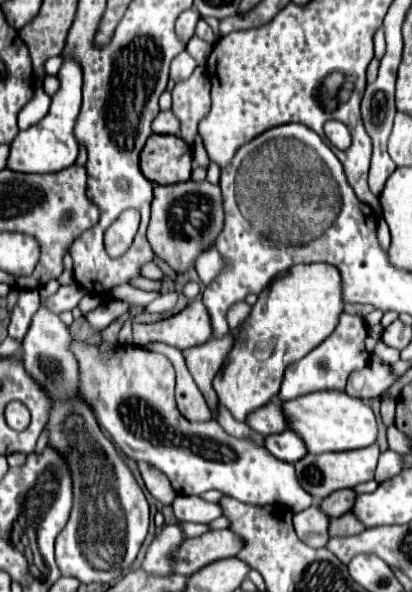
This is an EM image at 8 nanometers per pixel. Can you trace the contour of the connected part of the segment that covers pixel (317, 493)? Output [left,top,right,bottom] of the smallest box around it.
[295,444,379,498]

